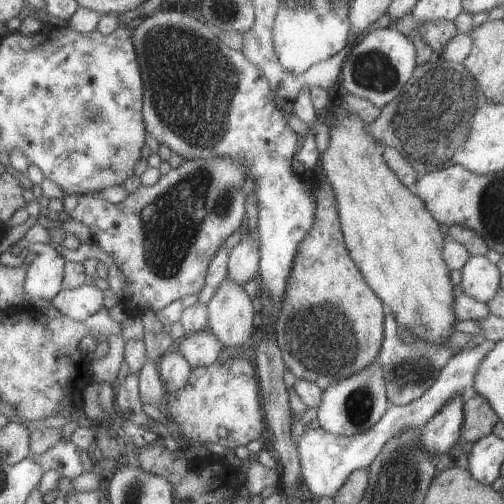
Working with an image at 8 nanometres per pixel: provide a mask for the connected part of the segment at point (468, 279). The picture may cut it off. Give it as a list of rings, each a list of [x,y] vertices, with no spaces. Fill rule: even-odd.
[[[474,255],[461,268],[464,294],[488,304],[500,289],[501,276],[496,264],[486,255]]]

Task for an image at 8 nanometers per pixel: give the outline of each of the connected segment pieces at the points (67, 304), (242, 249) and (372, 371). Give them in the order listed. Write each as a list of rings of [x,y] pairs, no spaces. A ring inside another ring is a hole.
[[[88,283],[74,289],[63,289],[50,303],[62,315],[82,321],[103,308],[103,291]]]
[[[248,228],[242,230],[242,240],[229,251],[229,255],[226,277],[240,285],[245,285],[246,281],[258,278],[261,256],[259,254],[259,242],[248,232]]]
[[[376,358],[375,362],[365,370],[336,382],[323,391],[316,421],[320,423],[320,427],[324,431],[351,438],[359,433],[367,432],[372,426],[375,426],[386,414],[390,405],[382,364],[379,364]]]

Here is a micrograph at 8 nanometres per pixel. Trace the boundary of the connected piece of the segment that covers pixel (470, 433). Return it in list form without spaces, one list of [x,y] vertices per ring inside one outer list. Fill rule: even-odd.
[[[470,393],[464,401],[463,409],[465,415],[460,436],[463,436],[466,442],[474,443],[482,437],[492,435],[494,425],[499,420],[486,398]]]

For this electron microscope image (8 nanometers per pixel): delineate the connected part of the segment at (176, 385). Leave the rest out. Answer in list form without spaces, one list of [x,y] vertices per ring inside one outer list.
[[[180,351],[165,353],[158,362],[158,370],[168,393],[182,389],[190,380],[192,366]]]

